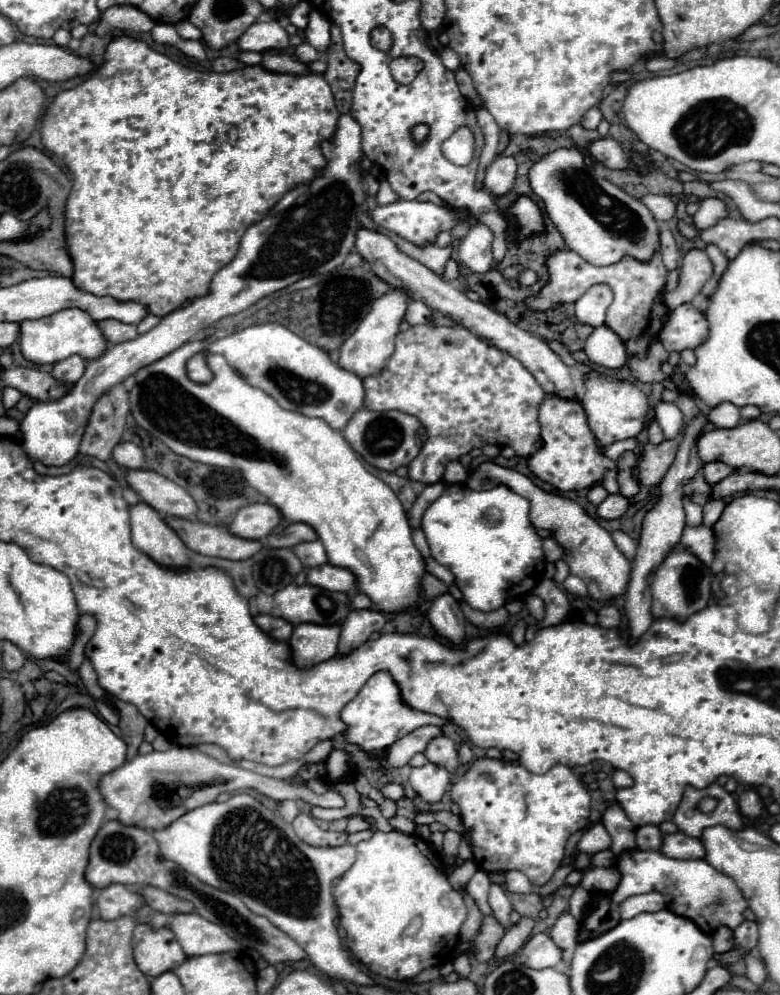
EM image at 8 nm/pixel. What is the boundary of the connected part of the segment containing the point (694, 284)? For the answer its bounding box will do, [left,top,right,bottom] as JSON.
[663,250,713,310]

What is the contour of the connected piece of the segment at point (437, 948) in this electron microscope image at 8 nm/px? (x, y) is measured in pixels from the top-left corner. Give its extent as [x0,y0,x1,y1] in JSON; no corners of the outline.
[333,832,467,978]

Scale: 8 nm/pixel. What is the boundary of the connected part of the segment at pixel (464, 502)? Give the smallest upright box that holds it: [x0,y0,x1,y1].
[421,484,545,612]

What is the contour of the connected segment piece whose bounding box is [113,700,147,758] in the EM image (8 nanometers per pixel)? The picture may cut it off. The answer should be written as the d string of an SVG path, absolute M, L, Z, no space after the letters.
M113 700L115 708L119 710L119 730L121 738L127 744L127 758L133 758L137 754L139 744L143 742L143 730L147 726L147 718L129 702Z

